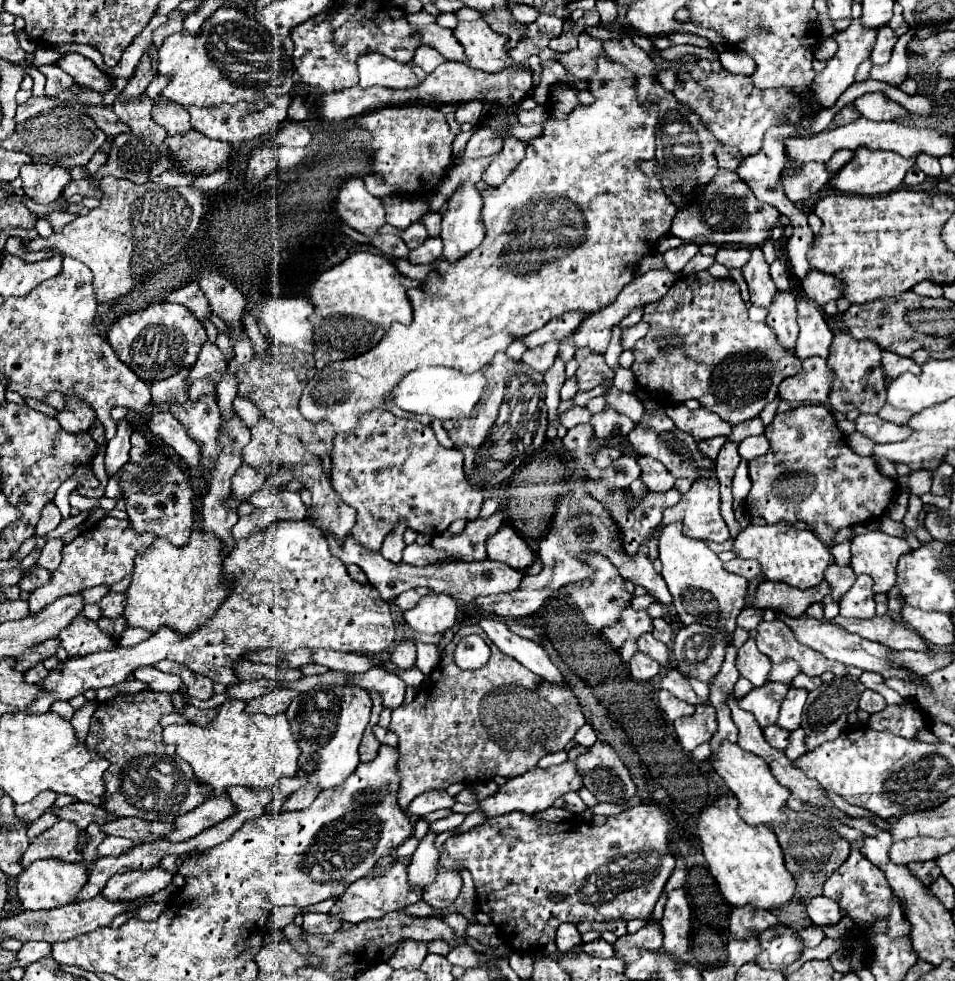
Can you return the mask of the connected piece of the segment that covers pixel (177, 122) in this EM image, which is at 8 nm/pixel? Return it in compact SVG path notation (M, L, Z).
M157 96L153 100L153 120L157 124L161 124L169 136L173 134L183 134L187 130L191 130L191 122L189 122L189 112L181 106L181 104L173 104L167 102L165 98Z

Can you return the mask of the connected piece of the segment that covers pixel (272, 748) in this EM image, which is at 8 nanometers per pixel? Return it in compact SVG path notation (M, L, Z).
M225 700L207 726L185 724L163 730L163 740L177 746L177 756L191 764L199 782L209 784L213 794L223 794L227 786L237 784L261 790L273 786L283 776L297 774L299 746L285 712L273 716L247 714L245 706L245 700Z

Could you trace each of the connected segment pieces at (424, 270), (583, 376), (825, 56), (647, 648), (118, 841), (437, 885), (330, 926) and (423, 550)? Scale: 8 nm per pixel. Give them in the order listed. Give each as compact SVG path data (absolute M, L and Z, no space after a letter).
M407 258L403 260L397 260L397 268L405 272L405 276L409 278L415 278L415 280L425 280L427 274L433 272L433 266L417 266L417 264L411 264L407 262Z
M577 350L575 360L579 362L577 382L579 390L591 390L607 378L615 376L615 370L605 364L603 354L593 354L593 350Z
M826 38L819 41L815 50L815 56L817 56L817 60L825 62L825 60L829 60L835 52L837 52L837 42L835 42L833 38Z
M643 634L643 638L637 640L637 644L639 644L641 652L645 652L645 654L653 656L655 660L659 660L661 666L669 664L669 648L663 642L655 640L653 634Z
M107 836L99 848L97 848L97 858L103 858L103 856L119 856L119 854L125 854L133 848L135 844L129 842L127 838L119 838L119 836Z
M437 872L437 878L435 882L425 890L423 894L423 900L425 904L429 904L431 908L435 910L441 910L441 908L447 908L455 902L455 898L459 896L461 892L461 886L463 886L463 880L459 878L459 874L455 872Z
M305 914L303 916L303 930L307 934L333 934L341 922L329 920L329 914Z
M409 544L403 550L403 562L413 564L413 566L429 566L435 564L437 558L441 558L441 550L435 550L431 544L419 546L419 544Z

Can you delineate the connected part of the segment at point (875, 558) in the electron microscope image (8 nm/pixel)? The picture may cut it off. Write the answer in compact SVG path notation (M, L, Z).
M867 532L863 536L855 536L851 542L851 566L855 574L867 574L873 578L873 592L887 594L897 580L897 562L903 554L909 554L911 546L905 538L893 538L885 532Z

